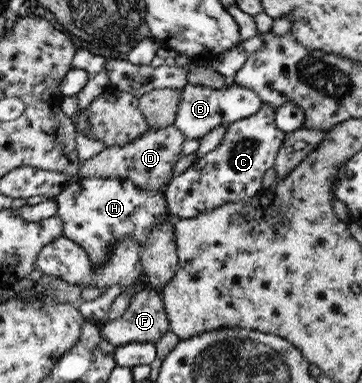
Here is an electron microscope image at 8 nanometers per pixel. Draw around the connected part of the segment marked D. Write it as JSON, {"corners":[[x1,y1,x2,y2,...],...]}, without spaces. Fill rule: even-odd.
{"corners":[[173,125,161,128,148,127,137,138,121,146,113,145,102,149,87,160,80,161,78,179,99,178,99,179,126,179,133,183,133,187,146,190,163,190,170,182,171,171,175,163,184,158,181,154,184,134,178,131]]}

